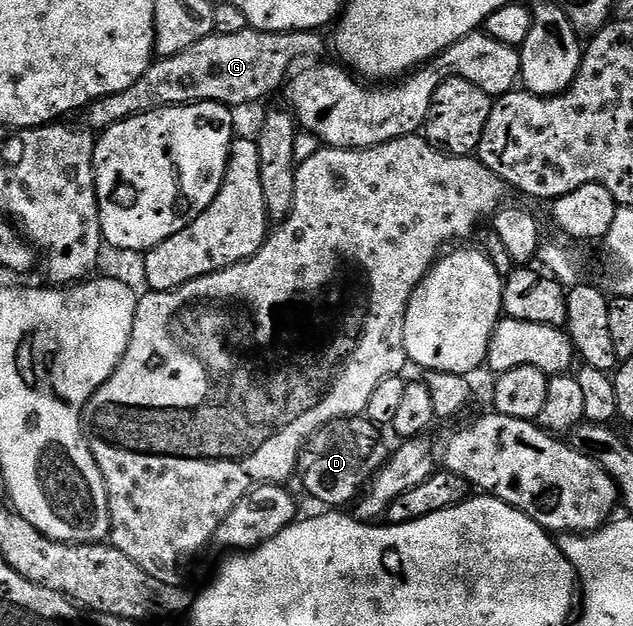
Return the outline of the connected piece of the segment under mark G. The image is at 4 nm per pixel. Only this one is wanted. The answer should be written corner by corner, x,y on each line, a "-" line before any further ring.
250,27
238,30
238,34
203,36
194,46
178,50
178,54
153,59
146,74
126,90
92,101
83,113
83,123
89,129
103,130
141,112
173,104
195,104
197,100
227,104
239,110
243,104
270,95
276,87
277,91
301,62
319,61
324,52
320,36
323,35
319,31
259,32

